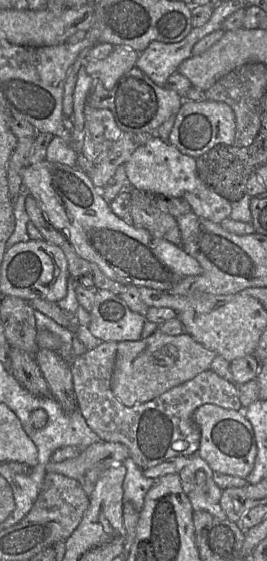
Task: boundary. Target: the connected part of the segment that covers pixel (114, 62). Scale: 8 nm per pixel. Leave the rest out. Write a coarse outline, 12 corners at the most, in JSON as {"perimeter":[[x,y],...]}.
{"perimeter":[[114,46],[101,60],[88,60],[84,69],[105,89],[134,66],[139,53]]}

